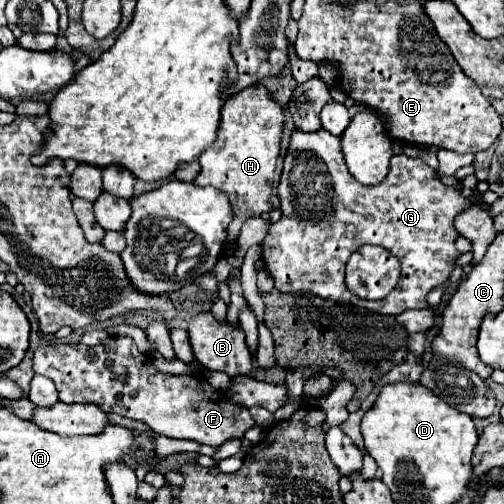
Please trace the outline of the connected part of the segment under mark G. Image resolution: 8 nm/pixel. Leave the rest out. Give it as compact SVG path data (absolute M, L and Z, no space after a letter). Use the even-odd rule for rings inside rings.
M325 129L319 133L293 131L291 145L283 161L279 201L283 217L269 227L269 233L261 243L263 263L275 281L275 289L283 293L311 291L313 295L335 303L355 303L387 315L399 315L407 309L425 309L427 293L451 277L453 263L461 255L455 249L455 239L459 237L455 229L455 217L473 205L471 199L459 193L459 189L443 185L439 177L435 177L435 171L419 157L395 155L391 159L391 169L381 183L371 187L361 185L345 165L341 139ZM363 245L379 245L395 255L401 263L399 283L385 299L361 301L345 285L345 263Z

